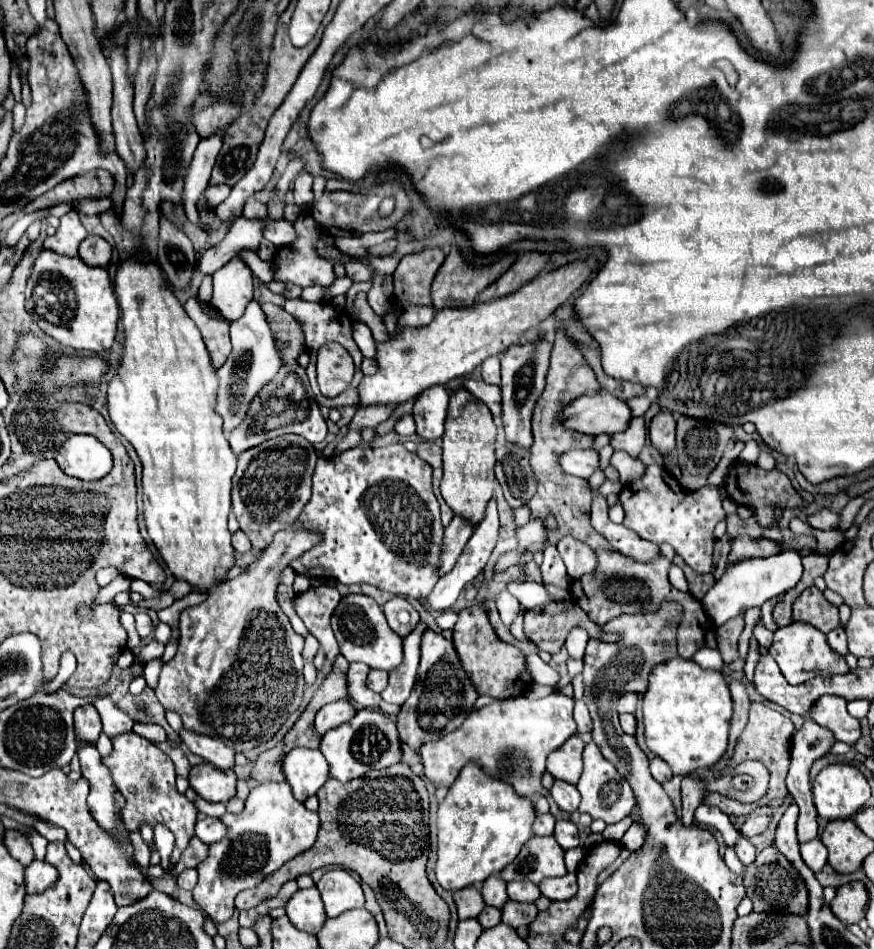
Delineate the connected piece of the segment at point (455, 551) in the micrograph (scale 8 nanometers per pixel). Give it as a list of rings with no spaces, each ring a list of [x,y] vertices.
[[[455,517],[449,527],[445,529],[443,535],[443,549],[441,549],[441,557],[439,557],[439,565],[437,565],[437,573],[445,575],[453,569],[459,553],[463,551],[463,545],[469,541],[473,533],[473,527],[467,525],[467,521],[463,521],[461,517]]]

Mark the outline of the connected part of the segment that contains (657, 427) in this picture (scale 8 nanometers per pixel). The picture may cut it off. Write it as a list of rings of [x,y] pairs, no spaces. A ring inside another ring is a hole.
[[[659,413],[649,425],[649,439],[651,445],[665,457],[671,455],[675,449],[675,419],[671,413]]]

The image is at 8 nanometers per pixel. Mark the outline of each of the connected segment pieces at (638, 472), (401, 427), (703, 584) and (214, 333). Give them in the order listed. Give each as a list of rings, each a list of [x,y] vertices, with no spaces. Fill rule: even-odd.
[[[615,451],[611,457],[611,465],[619,471],[623,485],[629,485],[629,483],[641,479],[645,473],[645,465],[639,459],[633,459],[625,451]]]
[[[403,415],[397,423],[395,423],[395,433],[399,435],[413,435],[415,433],[415,421],[411,415]]]
[[[675,555],[675,559],[673,559],[673,563],[675,565],[679,565],[681,569],[683,569],[683,573],[685,573],[685,577],[687,577],[687,583],[689,583],[689,591],[691,591],[691,595],[697,599],[697,601],[701,601],[703,599],[703,595],[709,591],[709,587],[713,587],[715,585],[715,581],[713,581],[713,577],[711,577],[711,573],[707,573],[707,575],[701,575],[701,573],[695,573],[679,555]]]
[[[195,297],[187,299],[187,303],[183,307],[185,307],[187,315],[199,327],[199,331],[203,335],[203,341],[205,341],[205,347],[209,351],[209,357],[211,357],[213,367],[219,369],[225,363],[225,359],[229,357],[229,353],[231,353],[229,323],[219,321],[219,319],[213,319],[209,313],[205,313],[201,309],[201,305],[195,301]]]

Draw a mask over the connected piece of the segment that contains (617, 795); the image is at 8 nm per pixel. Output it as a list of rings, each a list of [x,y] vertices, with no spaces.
[[[595,743],[585,745],[585,751],[583,751],[583,775],[581,775],[579,783],[577,783],[577,789],[581,793],[579,813],[589,813],[593,819],[603,819],[605,823],[621,821],[635,807],[635,797],[631,793],[631,787],[627,785],[627,781],[623,781],[623,777],[619,777],[619,773],[615,773],[615,767],[609,761],[603,759],[603,755],[599,753]]]

